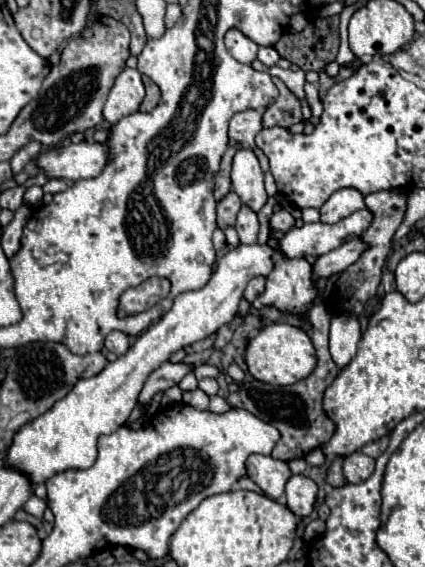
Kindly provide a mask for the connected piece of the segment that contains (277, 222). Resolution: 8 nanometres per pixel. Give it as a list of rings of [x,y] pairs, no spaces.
[[[278,210],[278,212],[272,214],[272,218],[270,218],[270,228],[272,228],[274,232],[286,232],[286,230],[290,230],[290,226],[294,226],[292,214],[288,214],[286,210]]]

